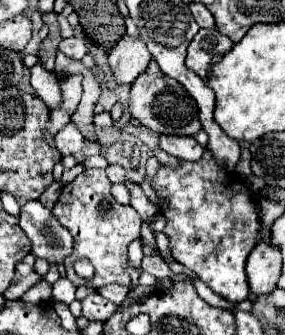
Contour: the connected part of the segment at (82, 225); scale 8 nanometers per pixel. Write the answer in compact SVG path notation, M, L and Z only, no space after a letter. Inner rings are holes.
M86 169L82 175L78 175L72 183L62 187L60 199L52 209L52 215L60 221L62 227L66 227L74 239L74 251L64 259L68 279L80 287L94 287L100 289L108 283L118 285L130 285L130 277L126 273L128 269L128 245L134 239L140 239L140 215L130 205L120 205L112 193L112 183L108 181L104 169ZM76 259L88 259L94 265L94 277L82 279L74 273L72 263Z

